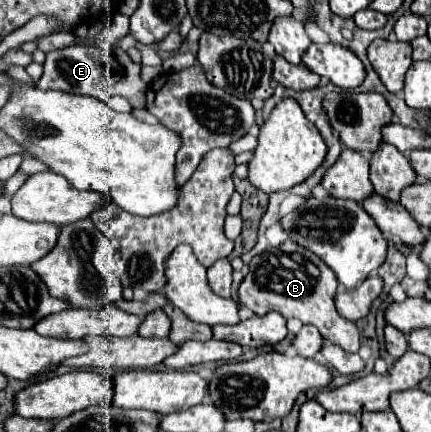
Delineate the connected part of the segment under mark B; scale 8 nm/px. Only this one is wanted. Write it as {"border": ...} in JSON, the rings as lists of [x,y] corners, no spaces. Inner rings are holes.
{"border":[[[284,241],[280,247],[266,249],[262,255],[256,255],[250,261],[248,273],[238,287],[238,303],[252,309],[256,315],[278,311],[286,319],[296,317],[302,323],[314,325],[330,343],[342,347],[348,353],[358,353],[360,331],[352,321],[336,313],[336,287],[336,275],[328,265],[324,265],[312,251],[296,245],[294,241]]]}

